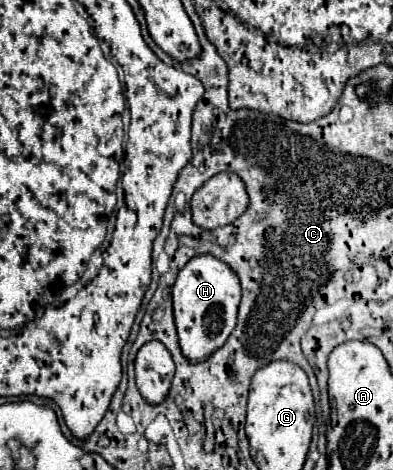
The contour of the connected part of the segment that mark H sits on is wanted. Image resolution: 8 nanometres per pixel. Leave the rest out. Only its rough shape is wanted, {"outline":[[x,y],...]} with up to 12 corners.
{"outline":[[195,256],[173,284],[181,352],[207,360],[235,328],[239,278]]}

